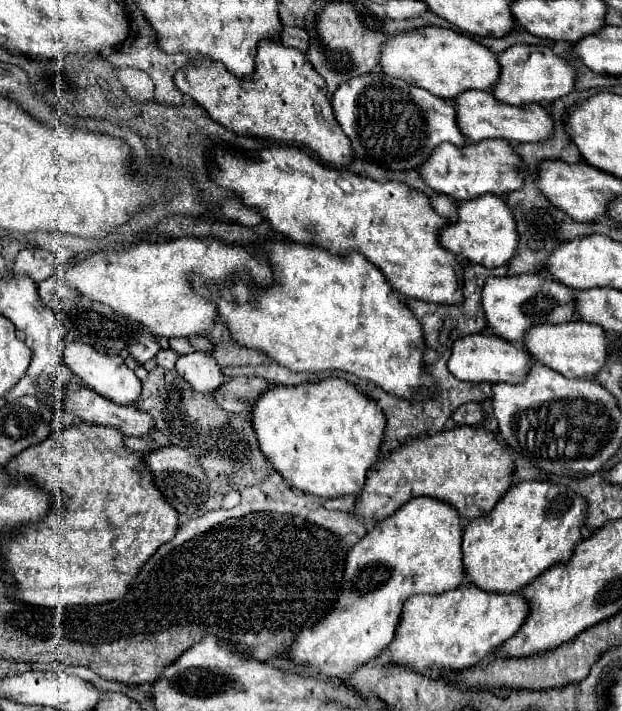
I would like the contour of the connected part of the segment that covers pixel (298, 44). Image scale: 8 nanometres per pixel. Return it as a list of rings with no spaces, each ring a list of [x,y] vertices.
[[[284,26],[280,40],[282,40],[282,44],[286,44],[286,46],[290,46],[290,48],[294,48],[294,50],[302,52],[302,54],[306,54],[306,52],[308,52],[310,38],[308,38],[308,34],[306,34],[306,30],[304,30],[304,28],[298,28],[298,26],[296,26],[296,28]]]

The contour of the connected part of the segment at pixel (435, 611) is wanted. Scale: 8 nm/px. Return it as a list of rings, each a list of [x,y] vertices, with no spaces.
[[[464,582],[456,590],[436,596],[412,596],[404,604],[396,640],[388,646],[394,664],[410,666],[416,672],[438,676],[446,670],[472,668],[490,658],[514,632],[522,628],[530,604],[522,594],[484,592]]]

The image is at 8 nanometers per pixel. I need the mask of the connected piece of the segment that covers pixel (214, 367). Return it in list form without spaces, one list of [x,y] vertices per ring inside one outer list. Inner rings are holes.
[[[192,352],[178,358],[176,372],[186,378],[190,386],[196,388],[196,392],[214,392],[222,386],[224,374],[218,366],[216,358],[208,352]]]

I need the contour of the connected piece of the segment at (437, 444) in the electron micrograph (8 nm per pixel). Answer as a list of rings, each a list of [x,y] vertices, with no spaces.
[[[454,426],[452,430],[444,430],[434,436],[414,440],[410,444],[402,444],[400,450],[378,460],[376,468],[370,470],[366,488],[360,492],[360,502],[356,504],[354,514],[356,516],[360,514],[362,518],[384,520],[392,516],[408,500],[418,498],[418,496],[430,496],[430,498],[438,498],[438,500],[452,504],[460,512],[462,518],[474,520],[474,518],[488,514],[502,500],[502,496],[514,484],[514,470],[516,470],[516,464],[508,452],[508,446],[500,442],[496,434],[492,434],[486,428],[476,428],[476,426]]]

